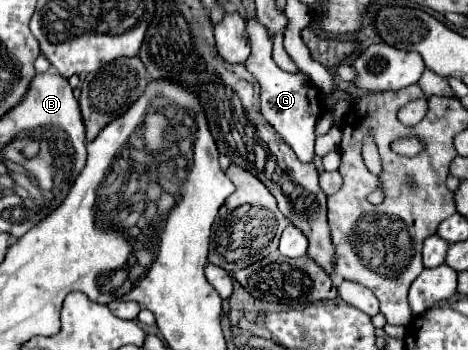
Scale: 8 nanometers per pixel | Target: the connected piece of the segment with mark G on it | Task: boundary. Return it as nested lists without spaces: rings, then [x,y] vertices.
[[[258,17],[246,19],[246,31],[252,45],[252,53],[246,59],[246,69],[254,75],[254,79],[260,83],[260,113],[262,117],[274,127],[274,131],[280,135],[280,139],[292,147],[296,157],[304,163],[312,161],[314,157],[314,139],[316,139],[316,123],[318,115],[322,115],[324,107],[324,93],[312,87],[312,81],[306,73],[286,73],[276,67],[272,61],[272,41],[268,39],[268,33],[264,25],[260,25]]]

